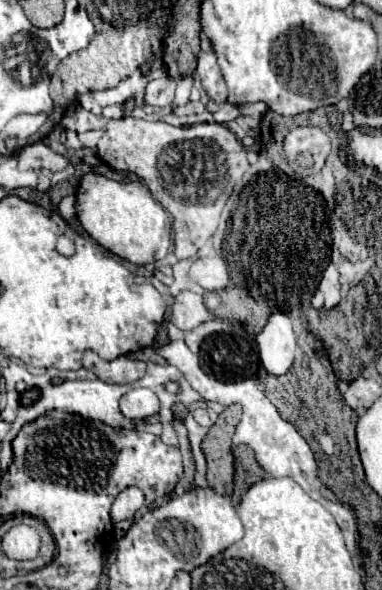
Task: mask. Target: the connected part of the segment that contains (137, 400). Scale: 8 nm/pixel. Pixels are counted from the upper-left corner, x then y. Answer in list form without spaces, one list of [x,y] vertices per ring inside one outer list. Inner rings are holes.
[[[135,387],[121,397],[121,413],[127,419],[145,419],[159,411],[159,399],[151,389]]]

